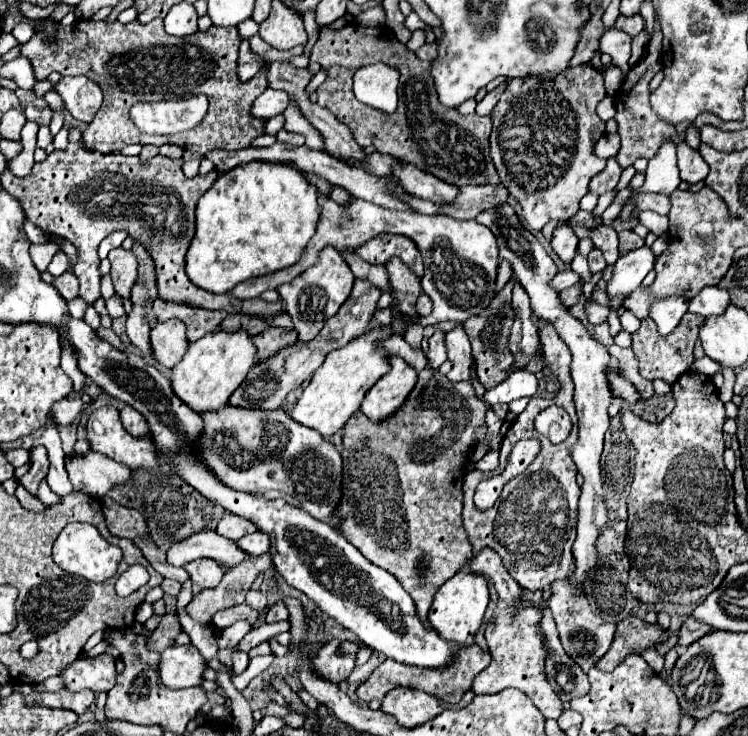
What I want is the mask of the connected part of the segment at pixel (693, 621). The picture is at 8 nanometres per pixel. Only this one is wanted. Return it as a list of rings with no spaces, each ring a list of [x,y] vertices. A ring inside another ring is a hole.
[[[689,616],[689,618],[685,620],[685,624],[681,626],[681,630],[679,630],[677,650],[679,650],[679,652],[683,652],[689,644],[693,644],[695,640],[699,640],[703,634],[709,634],[709,632],[713,632],[713,628],[711,628],[711,626],[707,626],[705,622],[701,622],[701,620],[697,620],[697,618]]]

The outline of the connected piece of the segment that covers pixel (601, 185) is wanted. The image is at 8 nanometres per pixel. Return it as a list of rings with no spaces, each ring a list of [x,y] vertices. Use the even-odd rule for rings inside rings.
[[[611,158],[611,160],[607,160],[605,170],[591,178],[589,190],[591,190],[593,194],[601,196],[601,194],[605,194],[605,192],[609,192],[609,190],[613,190],[613,188],[617,186],[619,176],[621,176],[621,166],[617,164],[617,160],[615,160],[615,158]]]

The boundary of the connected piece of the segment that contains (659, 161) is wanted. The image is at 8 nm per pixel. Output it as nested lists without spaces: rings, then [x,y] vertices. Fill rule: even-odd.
[[[665,144],[661,148],[661,152],[653,160],[649,160],[649,166],[647,166],[647,172],[645,172],[645,182],[643,182],[643,186],[637,192],[631,194],[629,204],[621,212],[621,218],[627,220],[631,216],[633,208],[635,208],[633,206],[633,196],[645,194],[645,192],[657,192],[657,194],[667,194],[669,196],[673,190],[677,190],[679,182],[681,180],[679,180],[679,168],[677,168],[677,158],[675,158],[675,148],[671,144]],[[665,150],[669,150],[669,156],[667,156]]]

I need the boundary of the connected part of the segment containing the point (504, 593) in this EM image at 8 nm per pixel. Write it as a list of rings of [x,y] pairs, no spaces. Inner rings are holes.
[[[485,548],[477,556],[473,556],[469,560],[469,568],[481,570],[483,576],[489,576],[493,580],[493,584],[497,588],[497,596],[499,596],[493,618],[489,620],[489,624],[485,628],[487,648],[489,650],[513,650],[513,652],[507,652],[513,656],[511,660],[495,658],[495,656],[491,658],[489,666],[474,678],[473,692],[475,694],[495,694],[505,688],[517,688],[533,700],[533,704],[539,708],[539,712],[545,718],[557,720],[563,712],[563,704],[557,698],[557,694],[553,692],[553,688],[549,686],[547,676],[545,676],[547,644],[545,644],[545,636],[541,632],[541,608],[535,606],[533,602],[521,602],[521,594],[523,594],[521,586],[511,578],[511,574],[501,564],[501,558],[491,548]]]

